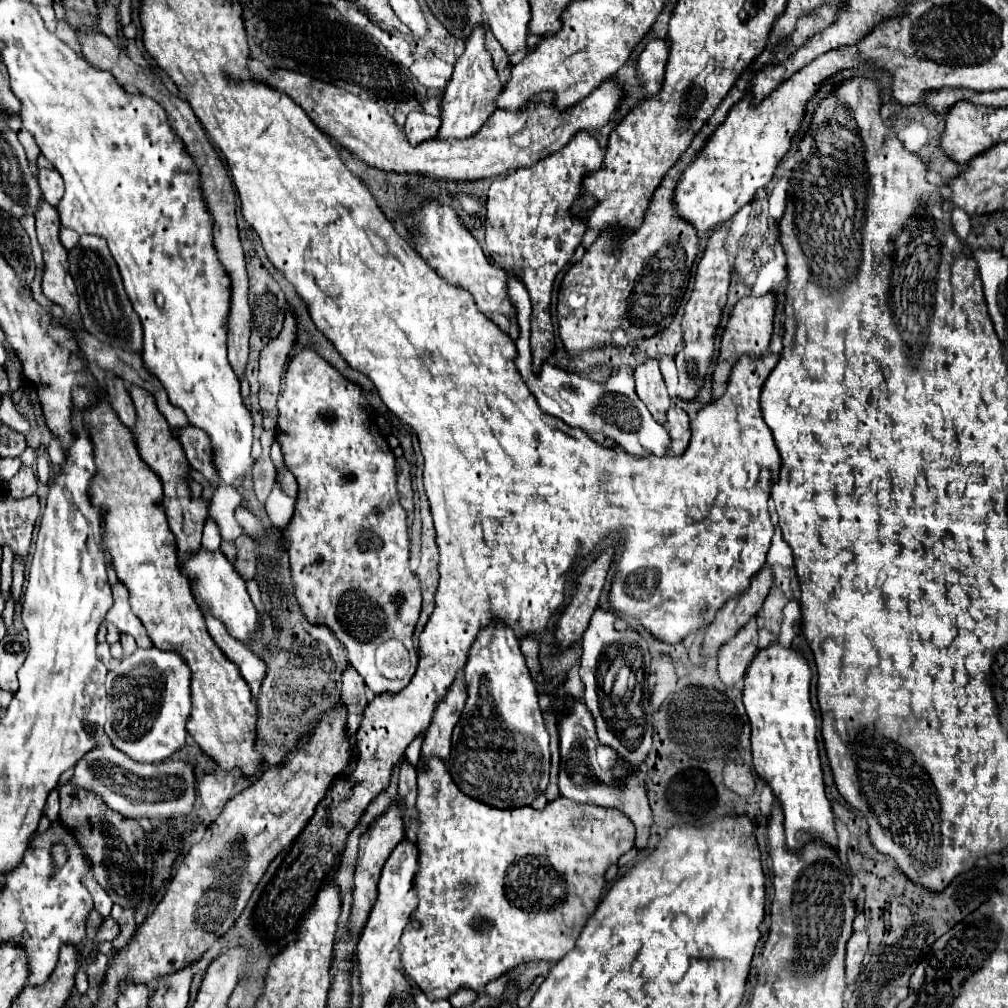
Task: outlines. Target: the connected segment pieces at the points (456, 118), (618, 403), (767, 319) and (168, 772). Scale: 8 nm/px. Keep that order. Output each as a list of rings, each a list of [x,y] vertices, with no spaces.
[[[475,26],[473,34],[467,40],[465,52],[461,58],[457,58],[453,78],[447,84],[447,90],[443,94],[441,102],[441,128],[437,132],[437,138],[469,138],[481,130],[481,126],[487,122],[487,118],[497,108],[497,96],[503,92],[503,86],[499,82],[499,76],[493,68],[491,54],[485,50],[485,36],[483,28]]]
[[[509,274],[509,298],[511,298],[513,306],[517,308],[517,322],[519,322],[519,328],[521,328],[521,336],[515,342],[517,352],[519,352],[515,364],[521,372],[521,376],[525,378],[527,386],[535,394],[539,406],[547,414],[561,418],[569,426],[583,428],[585,432],[599,432],[605,438],[613,438],[623,448],[623,452],[627,452],[631,456],[649,456],[649,454],[665,456],[669,452],[669,444],[671,444],[669,432],[667,432],[665,426],[661,426],[649,414],[649,410],[639,400],[639,396],[635,392],[631,368],[627,368],[627,366],[619,368],[605,384],[589,382],[589,380],[585,380],[577,374],[567,374],[565,370],[561,370],[561,368],[557,368],[549,362],[543,364],[539,374],[535,374],[531,370],[531,348],[529,348],[531,302],[529,302],[529,294],[527,294],[525,286],[511,274]]]
[[[767,292],[763,296],[745,296],[735,304],[721,338],[721,354],[713,372],[713,398],[723,396],[731,376],[731,368],[743,354],[763,356],[767,352],[773,334],[773,314],[775,314],[775,292]]]
[[[103,744],[85,754],[73,774],[73,782],[103,796],[105,804],[127,818],[171,818],[189,814],[195,802],[195,774],[193,766],[183,760],[169,760],[159,764],[135,762],[113,744]]]

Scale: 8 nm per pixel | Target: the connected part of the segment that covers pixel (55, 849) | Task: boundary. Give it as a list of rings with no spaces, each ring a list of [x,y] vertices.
[[[63,842],[53,844],[53,846],[51,846],[51,858],[53,858],[53,862],[55,862],[57,868],[63,866],[63,864],[67,862],[67,846],[65,846]]]

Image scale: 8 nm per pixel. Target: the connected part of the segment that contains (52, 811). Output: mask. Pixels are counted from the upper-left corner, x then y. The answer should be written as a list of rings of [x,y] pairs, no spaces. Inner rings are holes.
[[[53,790],[48,798],[44,807],[44,815],[51,821],[59,818],[60,800],[58,790]]]

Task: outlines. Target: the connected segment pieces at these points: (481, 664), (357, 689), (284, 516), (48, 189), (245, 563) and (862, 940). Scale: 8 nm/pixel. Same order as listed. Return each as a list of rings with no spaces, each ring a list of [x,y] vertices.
[[[491,622],[487,628],[483,628],[471,644],[463,672],[469,698],[461,720],[453,730],[453,748],[449,756],[449,772],[453,782],[463,794],[493,808],[531,806],[531,802],[545,792],[549,782],[549,734],[543,726],[537,688],[519,650],[519,638],[515,632],[505,622]]]
[[[347,664],[345,672],[343,672],[343,704],[349,712],[347,732],[349,732],[349,736],[355,736],[359,718],[363,716],[365,706],[367,706],[367,696],[365,696],[365,682],[351,664]]]
[[[275,482],[271,494],[265,502],[265,512],[267,512],[269,520],[273,522],[273,526],[277,526],[277,528],[287,526],[291,516],[293,516],[293,510],[295,510],[293,506],[295,506],[295,500],[285,496],[279,482]]]
[[[39,170],[39,184],[43,190],[45,200],[51,206],[57,206],[59,200],[63,198],[63,178],[57,170]]]
[[[239,536],[237,544],[237,562],[235,568],[243,576],[243,580],[251,580],[257,574],[257,544],[249,536]]]
[[[865,930],[861,932],[853,932],[853,938],[847,942],[847,970],[845,970],[845,976],[847,976],[847,982],[851,984],[857,974],[859,974],[859,968],[861,968],[861,962],[867,954],[867,942],[869,942],[869,934]]]

